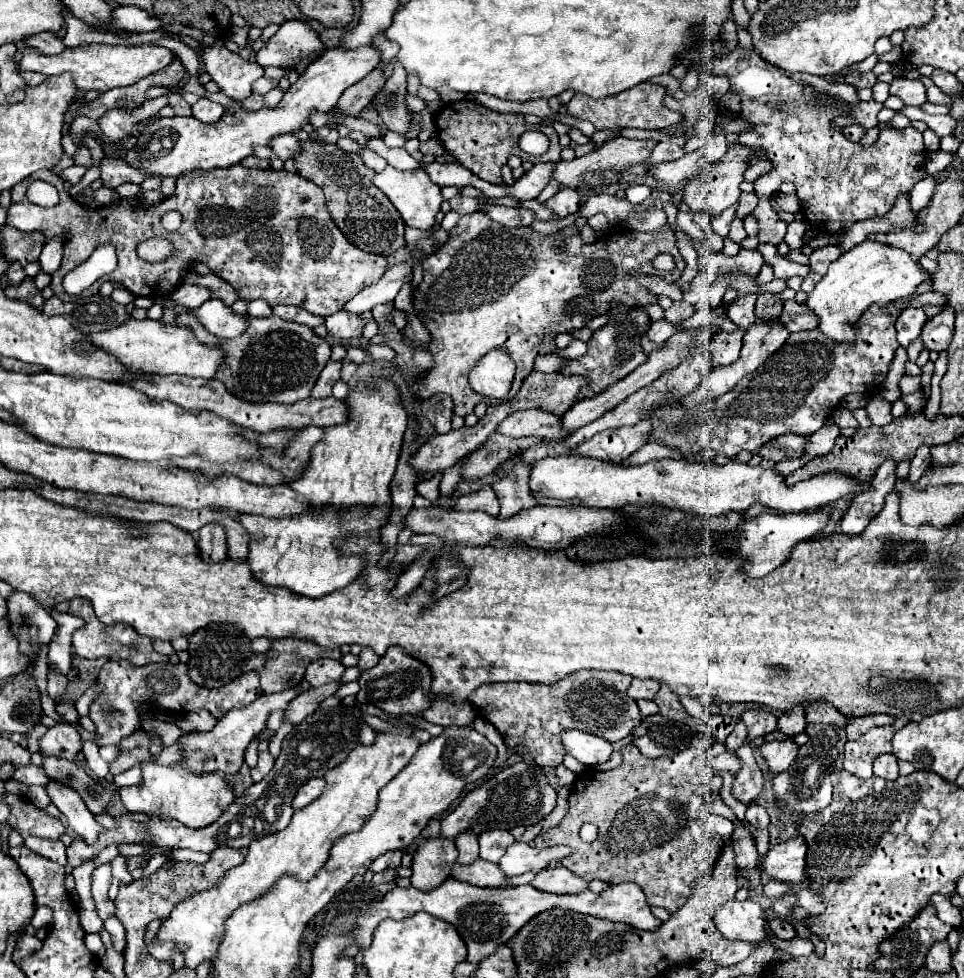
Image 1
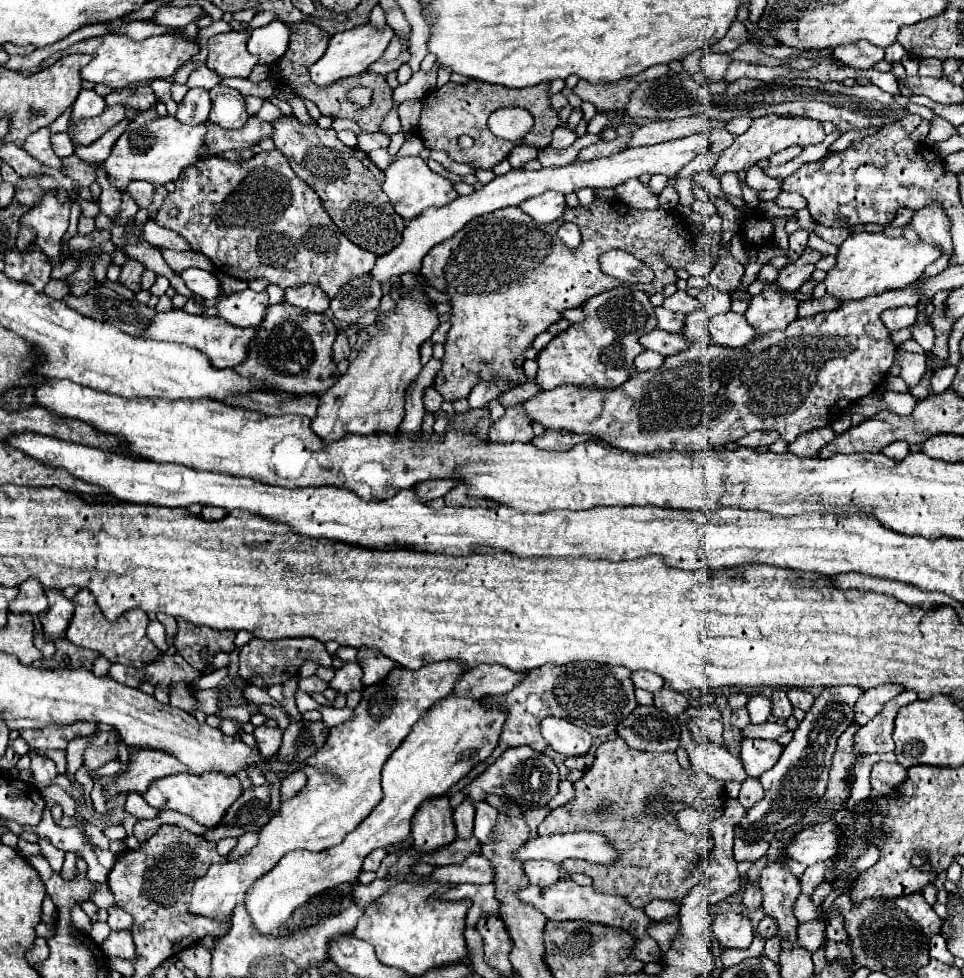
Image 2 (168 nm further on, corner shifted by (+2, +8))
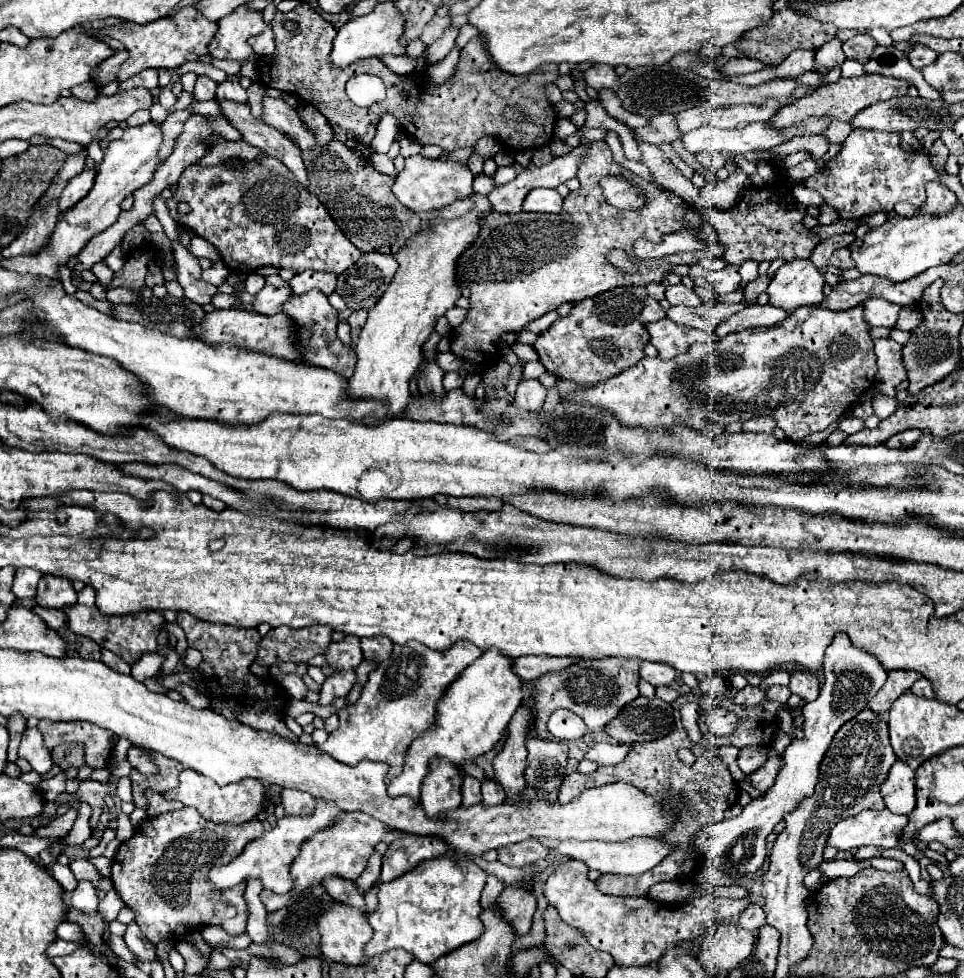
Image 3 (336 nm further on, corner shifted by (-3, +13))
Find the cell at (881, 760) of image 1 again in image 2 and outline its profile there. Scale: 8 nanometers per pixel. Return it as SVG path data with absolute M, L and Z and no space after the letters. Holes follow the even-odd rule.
M877 762L871 770L871 798L893 798L907 772L897 762Z

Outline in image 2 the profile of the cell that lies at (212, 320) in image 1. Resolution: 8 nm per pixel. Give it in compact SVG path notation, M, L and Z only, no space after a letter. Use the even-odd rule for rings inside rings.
M249 288L219 298L217 302L219 316L225 318L229 324L241 328L259 326L267 314L267 306L269 306L267 292L253 292Z

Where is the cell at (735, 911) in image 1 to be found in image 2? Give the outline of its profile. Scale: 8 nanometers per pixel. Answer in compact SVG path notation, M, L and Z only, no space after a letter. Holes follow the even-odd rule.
M735 912L717 914L713 918L711 932L723 948L749 948L753 942L751 920Z

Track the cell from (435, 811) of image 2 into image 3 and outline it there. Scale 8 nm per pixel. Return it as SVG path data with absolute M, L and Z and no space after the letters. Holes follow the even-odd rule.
M438 759L432 761L428 777L424 777L422 785L422 799L420 805L426 817L444 821L448 811L460 807L460 785L462 785L462 771L454 767L450 761Z

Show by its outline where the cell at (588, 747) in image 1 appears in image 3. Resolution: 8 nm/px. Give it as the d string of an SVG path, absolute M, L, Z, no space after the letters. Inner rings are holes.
M558 709L548 719L548 731L554 735L556 741L576 741L588 733L588 727L576 713L568 709Z

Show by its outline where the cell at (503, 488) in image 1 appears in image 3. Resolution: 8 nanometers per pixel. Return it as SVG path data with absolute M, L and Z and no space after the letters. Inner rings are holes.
M528 379L528 381L520 381L512 405L534 413L542 407L544 399L546 399L546 387L536 379Z

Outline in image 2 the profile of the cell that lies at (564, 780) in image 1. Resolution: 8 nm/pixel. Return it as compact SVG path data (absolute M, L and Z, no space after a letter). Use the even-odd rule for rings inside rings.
M587 753L583 756L570 756L565 758L564 764L569 769L578 769L584 771L592 766L595 761L595 755Z

